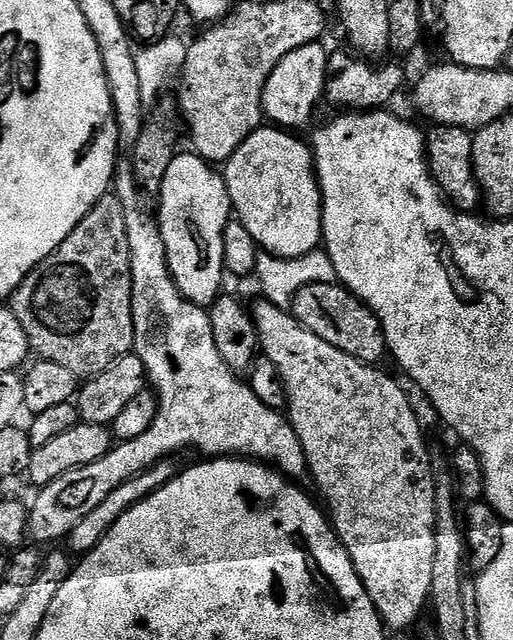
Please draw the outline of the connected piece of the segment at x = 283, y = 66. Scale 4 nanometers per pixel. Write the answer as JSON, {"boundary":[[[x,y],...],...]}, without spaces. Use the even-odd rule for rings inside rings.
{"boundary":[[[324,43],[308,44],[283,58],[279,66],[267,78],[261,95],[261,106],[266,121],[282,130],[298,130],[309,124],[313,116],[313,104],[322,103],[325,81],[329,70],[330,53],[325,52]]]}

